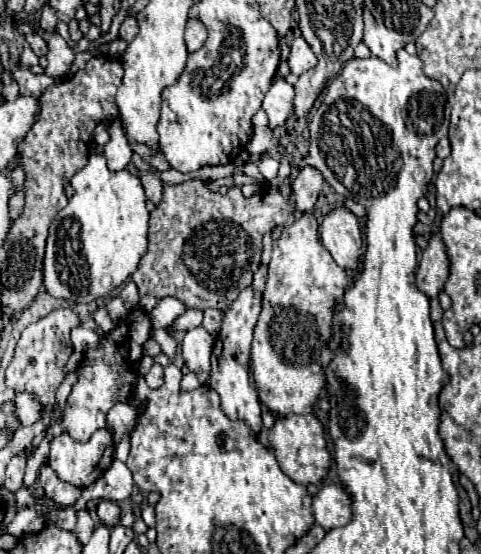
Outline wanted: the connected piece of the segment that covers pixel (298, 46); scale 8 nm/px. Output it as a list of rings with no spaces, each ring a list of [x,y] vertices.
[[[299,34],[295,36],[295,40],[291,44],[291,54],[289,54],[287,64],[291,68],[291,74],[295,74],[295,76],[301,76],[303,72],[307,72],[309,68],[313,68],[317,64],[315,54],[311,52],[309,44]]]

